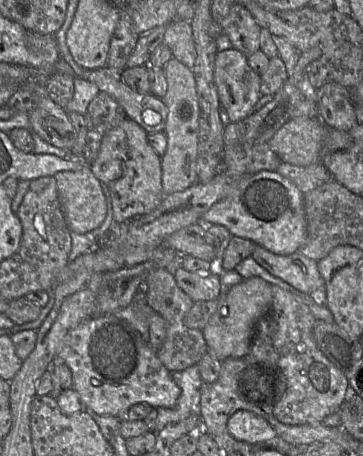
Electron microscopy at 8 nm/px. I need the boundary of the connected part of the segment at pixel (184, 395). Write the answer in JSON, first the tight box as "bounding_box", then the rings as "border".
{"bounding_box":[155,364,205,433],"border":[[[198,364],[182,371],[172,372],[172,378],[180,387],[181,394],[174,408],[156,408],[158,417],[155,433],[164,429],[168,424],[183,421],[191,412],[201,413],[201,394],[205,383],[202,381]]]}

